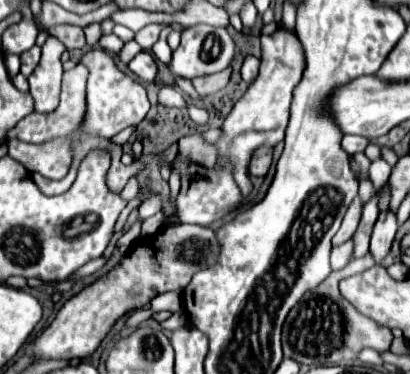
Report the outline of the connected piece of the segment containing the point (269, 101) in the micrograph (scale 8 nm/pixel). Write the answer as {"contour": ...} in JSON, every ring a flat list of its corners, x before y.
{"contour":[[280,24,278,30,270,36,262,36,262,56,260,56,260,74,256,82,252,82,246,94,234,104,232,112,224,120,224,136,216,142,220,156,226,156,234,164,234,180,244,196,252,192,252,182,248,178,248,162,256,148,260,146,276,146,284,140,284,130,288,126,292,90,302,78,306,60,300,40,294,30,284,30]]}

